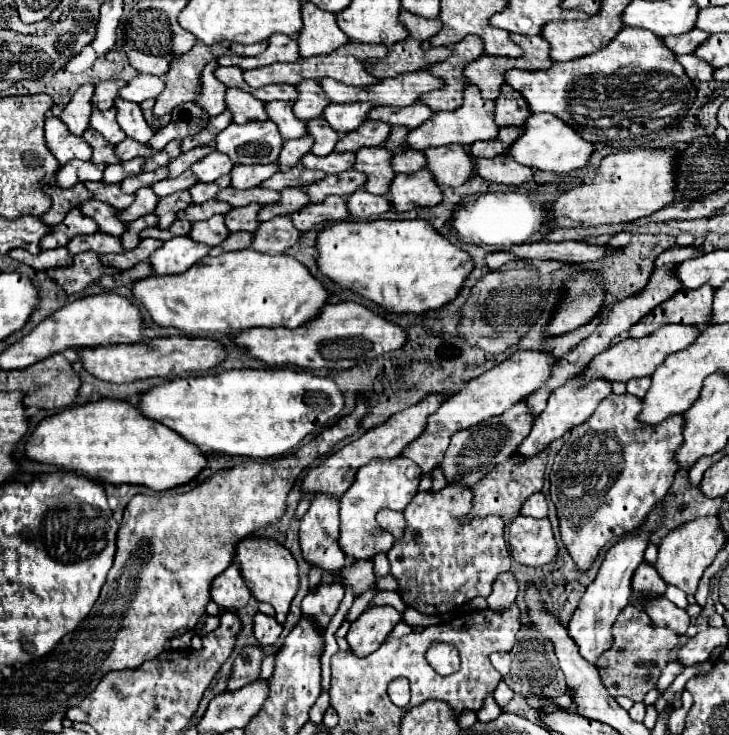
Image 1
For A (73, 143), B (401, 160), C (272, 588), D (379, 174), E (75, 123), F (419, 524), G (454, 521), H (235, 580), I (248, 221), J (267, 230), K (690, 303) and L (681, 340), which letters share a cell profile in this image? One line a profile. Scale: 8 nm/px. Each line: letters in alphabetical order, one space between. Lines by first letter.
A
B
C
D
E
F G
H
I
J
K
L

